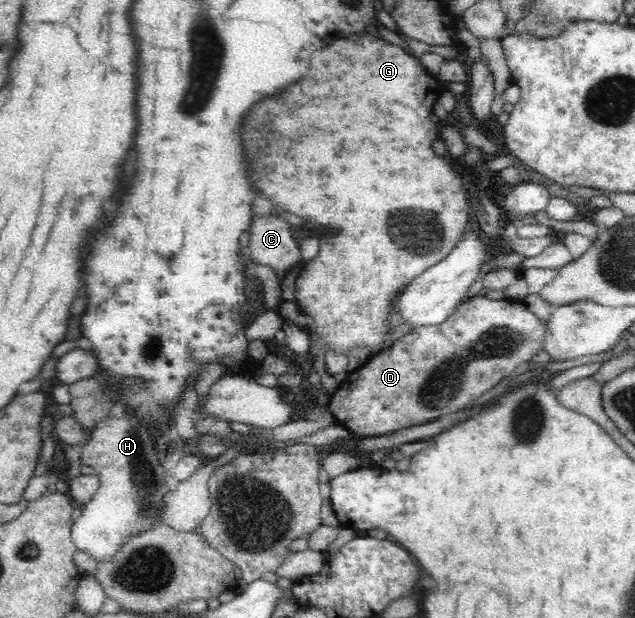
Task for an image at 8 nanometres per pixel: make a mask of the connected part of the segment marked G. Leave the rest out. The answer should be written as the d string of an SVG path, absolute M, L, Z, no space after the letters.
M370 34L334 38L328 44L330 46L326 50L316 51L312 58L312 64L306 72L306 78L300 84L296 84L292 88L292 92L284 92L278 98L264 100L262 104L256 104L248 112L242 132L244 132L244 146L246 146L248 162L254 172L250 178L252 178L254 186L258 186L258 190L262 190L274 202L277 210L298 214L300 218L304 218L306 222L312 222L316 226L332 226L332 228L338 229L336 234L324 234L324 236L318 237L319 250L316 258L312 258L312 260L300 258L298 264L281 280L280 310L276 309L275 312L283 320L282 324L290 323L302 331L306 330L310 334L310 338L312 338L312 334L318 334L324 340L326 350L332 348L334 352L348 354L350 350L356 350L362 346L378 348L380 342L386 340L388 332L392 330L386 324L386 320L390 318L388 300L392 302L406 285L420 276L420 273L447 257L449 252L452 252L452 249L460 242L463 234L472 227L468 227L470 209L468 209L466 192L462 187L461 178L450 166L446 166L446 162L437 156L430 146L438 134L438 126L434 122L430 122L432 104L441 94L438 82L424 72L422 64L416 58L410 58L398 46L391 46L382 40L376 40Z

